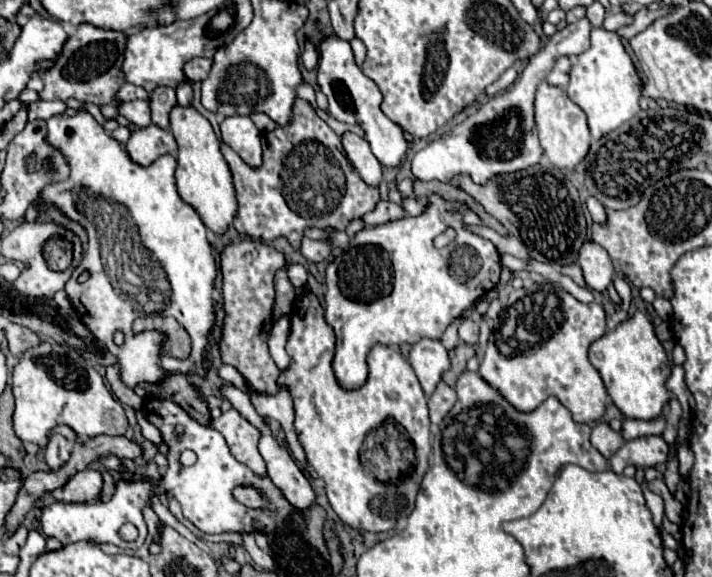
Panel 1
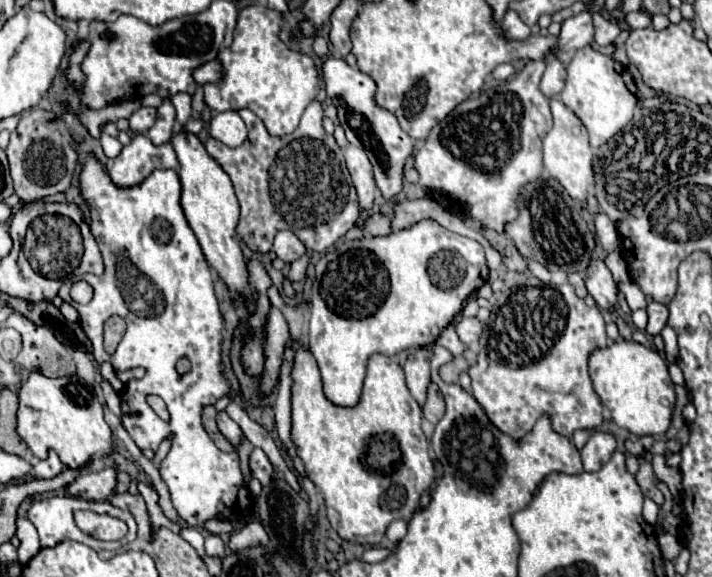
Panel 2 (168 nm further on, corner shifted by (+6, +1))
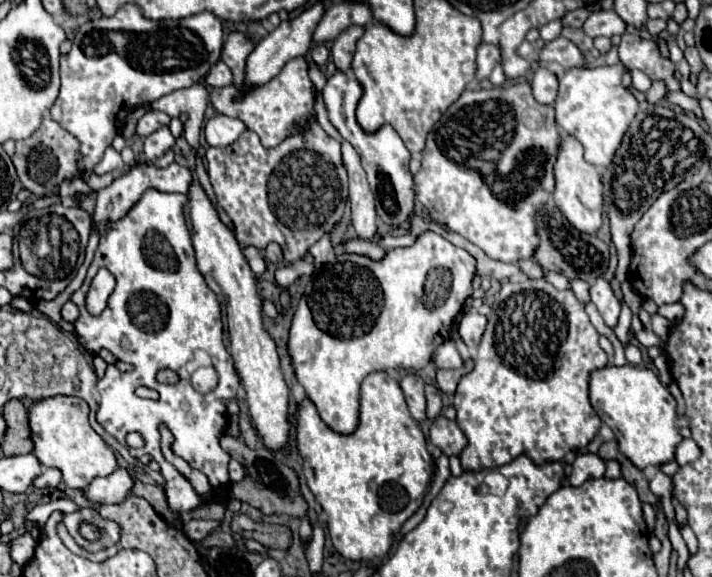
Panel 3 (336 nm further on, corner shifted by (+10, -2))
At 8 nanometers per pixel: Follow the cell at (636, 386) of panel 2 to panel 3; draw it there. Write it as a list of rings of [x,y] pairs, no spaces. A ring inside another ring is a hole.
[[[607,365],[601,367],[597,371],[591,373],[591,381],[589,381],[589,399],[593,409],[597,411],[597,415],[601,417],[603,423],[607,423],[619,443],[619,449],[623,455],[627,455],[639,469],[645,469],[647,465],[663,465],[667,461],[673,459],[675,455],[675,445],[683,439],[675,427],[675,399],[671,397],[669,389],[659,381],[659,377],[647,369],[647,367],[637,367],[637,365],[623,365],[623,367],[615,367],[615,365]]]

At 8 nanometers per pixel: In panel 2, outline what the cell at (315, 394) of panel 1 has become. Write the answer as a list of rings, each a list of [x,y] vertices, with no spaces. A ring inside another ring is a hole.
[[[295,346],[291,394],[293,394],[291,438],[295,442],[297,456],[303,460],[307,468],[311,482],[317,486],[317,490],[325,498],[327,516],[333,530],[347,542],[361,544],[361,546],[377,546],[383,540],[385,530],[393,520],[399,520],[399,518],[409,520],[413,516],[421,494],[435,480],[435,468],[427,454],[429,444],[421,430],[421,406],[413,402],[413,396],[405,386],[405,376],[401,366],[383,354],[371,356],[367,364],[367,376],[365,376],[365,386],[363,386],[359,404],[355,408],[341,408],[331,404],[325,398],[315,358],[309,354],[307,348]]]

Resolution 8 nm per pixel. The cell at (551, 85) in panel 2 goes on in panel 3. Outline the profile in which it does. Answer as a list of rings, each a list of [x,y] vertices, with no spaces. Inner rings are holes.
[[[539,67],[535,71],[535,75],[533,75],[531,87],[533,87],[533,95],[535,95],[535,99],[539,103],[547,103],[547,105],[553,105],[555,103],[557,89],[559,89],[559,81],[557,81],[555,73],[551,73],[545,67]]]

